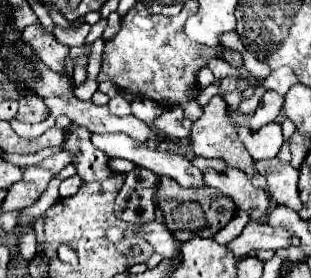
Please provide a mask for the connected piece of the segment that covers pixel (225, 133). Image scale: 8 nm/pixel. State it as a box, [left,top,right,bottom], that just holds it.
[191,95,266,188]

